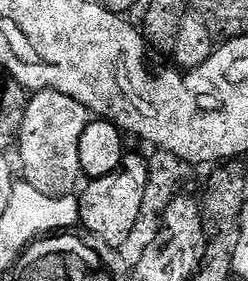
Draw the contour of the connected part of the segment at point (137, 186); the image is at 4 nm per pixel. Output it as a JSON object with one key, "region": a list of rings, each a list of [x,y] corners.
{"region":[[[128,152],[115,173],[88,180],[87,190],[79,197],[79,219],[92,237],[100,237],[107,245],[119,247],[128,238],[141,212],[148,177],[148,162]]]}

